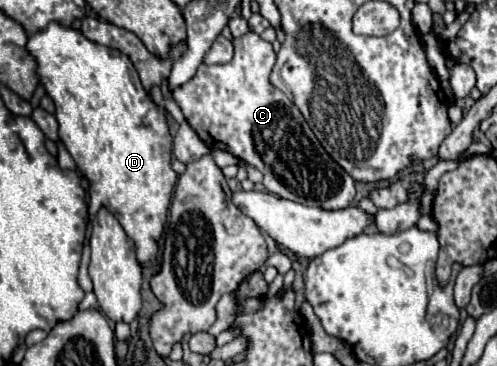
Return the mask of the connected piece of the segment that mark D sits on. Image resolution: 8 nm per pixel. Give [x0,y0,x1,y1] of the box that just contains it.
[28,22,178,292]

